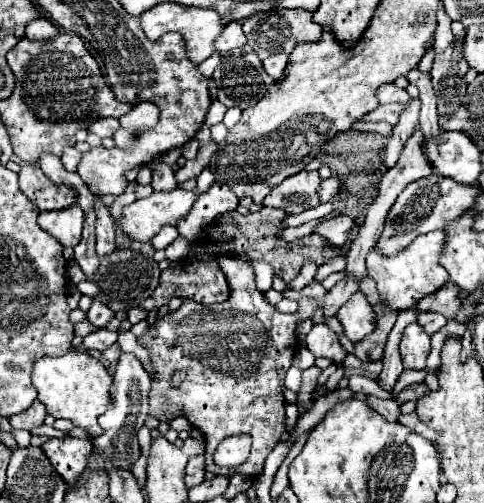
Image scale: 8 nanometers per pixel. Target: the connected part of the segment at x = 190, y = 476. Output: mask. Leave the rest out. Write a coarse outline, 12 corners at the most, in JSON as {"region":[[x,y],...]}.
{"region":[[205,457],[189,461],[185,485],[197,487],[205,479]]}

